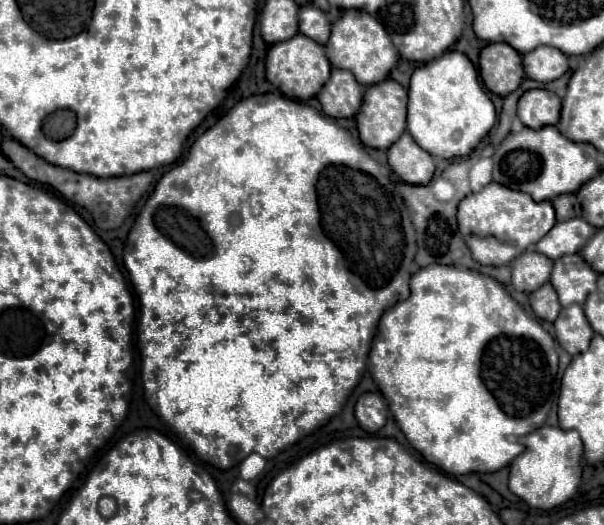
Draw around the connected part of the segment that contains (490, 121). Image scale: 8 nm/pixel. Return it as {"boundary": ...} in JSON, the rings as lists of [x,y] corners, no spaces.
{"boundary":[[[456,50],[416,68],[408,88],[408,132],[432,156],[468,156],[496,124],[496,108],[486,96],[474,64]]]}

